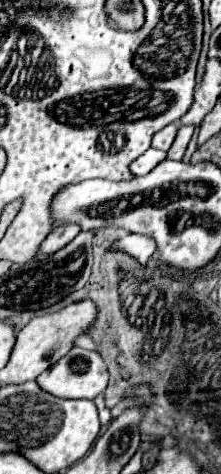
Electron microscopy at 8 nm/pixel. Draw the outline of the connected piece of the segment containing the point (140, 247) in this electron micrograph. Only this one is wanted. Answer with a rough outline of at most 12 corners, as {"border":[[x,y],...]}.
{"border":[[130,234],[112,245],[141,265],[155,253],[151,237]]}

